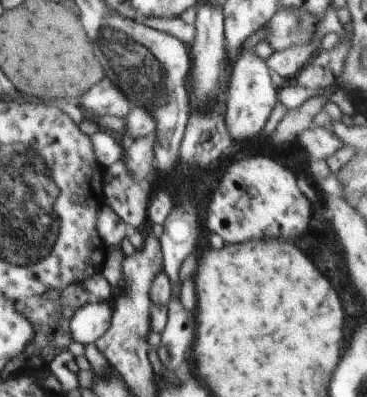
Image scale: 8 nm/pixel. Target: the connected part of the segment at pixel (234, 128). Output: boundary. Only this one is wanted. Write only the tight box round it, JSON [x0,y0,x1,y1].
[223,47,277,143]

